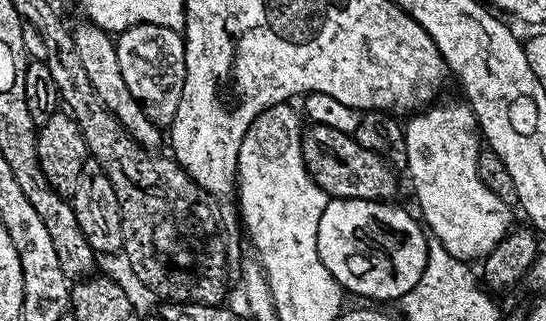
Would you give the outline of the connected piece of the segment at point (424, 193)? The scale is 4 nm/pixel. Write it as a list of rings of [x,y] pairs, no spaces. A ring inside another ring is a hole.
[[[443,102],[428,106],[406,120],[403,133],[407,146],[405,171],[411,174],[411,187],[419,202],[418,214],[426,230],[441,241],[454,259],[482,261],[512,230],[513,207],[501,201],[501,197],[481,181],[477,171],[481,134],[470,104]]]

